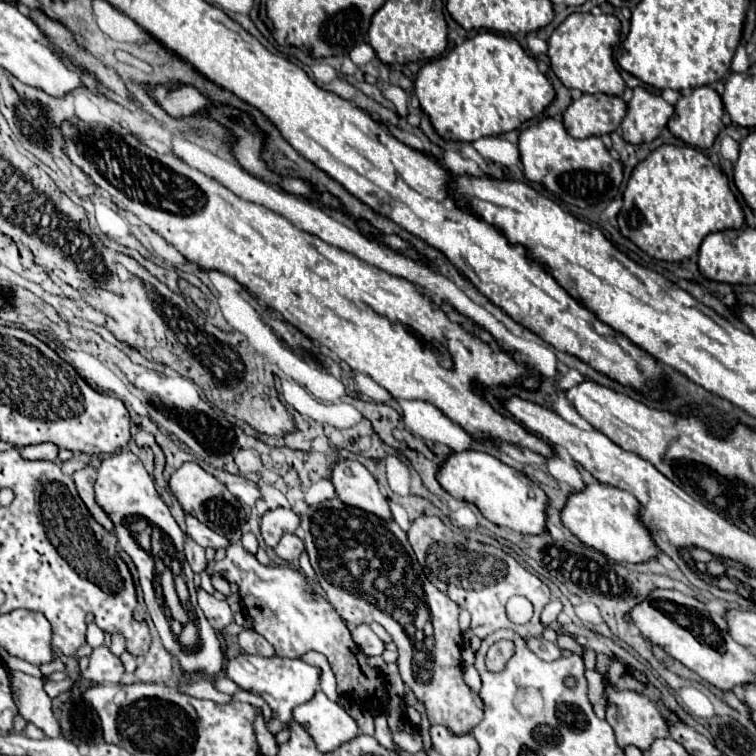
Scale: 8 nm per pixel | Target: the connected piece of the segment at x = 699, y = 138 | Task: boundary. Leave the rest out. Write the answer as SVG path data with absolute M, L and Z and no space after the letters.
M701 86L675 104L675 114L669 120L669 132L695 148L711 148L723 128L723 102L719 94Z

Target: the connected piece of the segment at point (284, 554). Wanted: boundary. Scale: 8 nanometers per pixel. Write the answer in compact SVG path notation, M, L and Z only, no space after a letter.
M285 534L285 536L279 540L275 552L277 552L279 558L283 558L283 560L287 560L287 562L293 564L293 562L297 562L299 556L305 552L305 542L303 542L299 536L295 536L295 534Z

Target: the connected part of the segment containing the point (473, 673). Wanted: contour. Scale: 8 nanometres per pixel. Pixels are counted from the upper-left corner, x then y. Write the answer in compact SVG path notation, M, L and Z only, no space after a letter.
M465 666L463 676L465 676L465 682L471 686L471 690L477 692L481 688L481 678L479 678L479 674L477 674L477 670L473 666Z

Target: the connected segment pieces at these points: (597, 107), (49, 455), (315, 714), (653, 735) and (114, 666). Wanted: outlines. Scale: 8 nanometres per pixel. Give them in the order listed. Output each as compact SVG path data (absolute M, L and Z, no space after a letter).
M583 94L565 110L563 124L573 138L603 136L619 128L625 110L627 104L617 96Z
M35 444L35 446L25 446L21 450L21 456L27 460L51 460L57 462L59 448L53 444Z
M321 690L309 702L297 706L293 718L313 736L317 750L323 754L337 750L337 746L343 746L361 734L349 712L329 700Z
M597 654L597 672L603 674L605 678L605 698L607 698L607 722L613 728L615 736L617 736L617 744L619 748L627 748L627 746L637 746L639 750L649 750L649 746L657 740L657 738L667 738L669 736L669 724L661 718L657 706L643 694L637 692L615 692L609 682L607 682L607 666L609 666L611 658L607 654Z
M99 646L93 650L89 668L83 676L97 684L119 684L123 672L125 672L125 668L123 668L121 660L107 646Z

